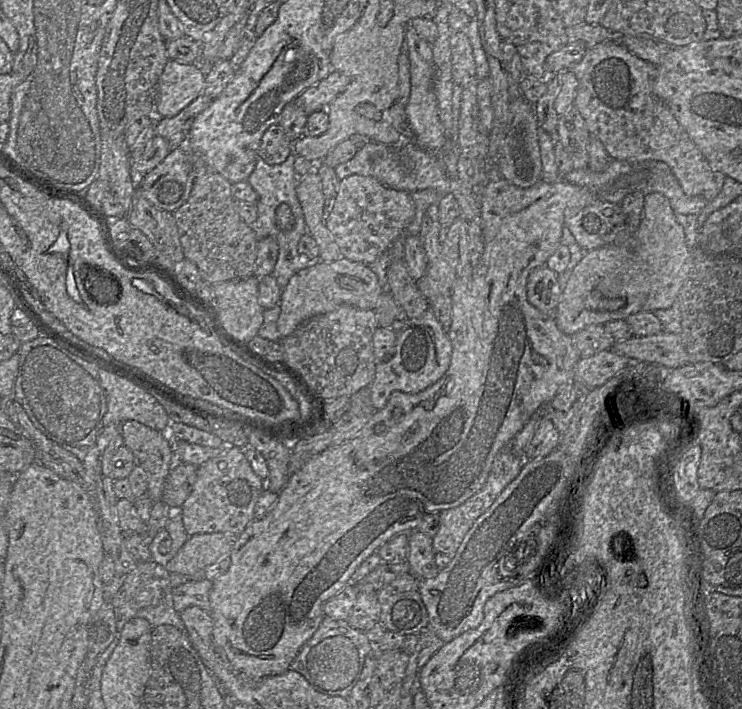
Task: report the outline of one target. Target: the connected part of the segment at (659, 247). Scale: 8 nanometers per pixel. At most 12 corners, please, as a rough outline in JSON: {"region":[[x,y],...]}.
{"region":[[663,194],[629,241],[584,252],[555,310],[572,336],[673,305],[693,248]]}

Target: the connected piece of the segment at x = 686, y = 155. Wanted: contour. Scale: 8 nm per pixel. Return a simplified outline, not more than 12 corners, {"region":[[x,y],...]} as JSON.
{"region":[[619,40],[572,67],[573,105],[611,160],[663,162],[712,201],[726,176]]}

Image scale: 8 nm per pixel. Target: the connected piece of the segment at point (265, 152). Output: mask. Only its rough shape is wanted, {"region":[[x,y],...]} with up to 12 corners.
{"region":[[280,125],[264,132],[257,155],[279,165],[293,152]]}

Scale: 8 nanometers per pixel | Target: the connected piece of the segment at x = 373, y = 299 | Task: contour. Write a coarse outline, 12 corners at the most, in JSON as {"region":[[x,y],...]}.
{"region":[[344,257],[295,273],[277,330],[341,305],[374,310],[383,292],[368,265]]}

